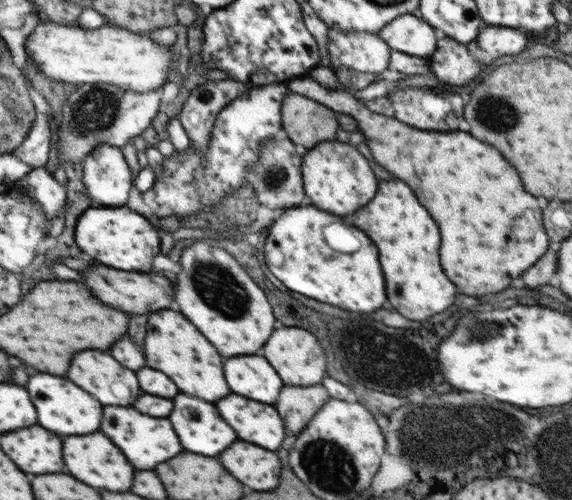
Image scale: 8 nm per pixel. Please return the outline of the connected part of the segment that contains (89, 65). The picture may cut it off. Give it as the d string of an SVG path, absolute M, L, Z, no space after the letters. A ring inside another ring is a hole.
M37 23L27 37L27 49L39 69L53 79L75 85L111 83L125 91L147 93L170 84L169 69L173 53L169 46L161 46L147 33L133 33L117 25L103 25L97 29L81 29L77 25Z

